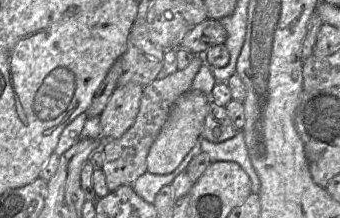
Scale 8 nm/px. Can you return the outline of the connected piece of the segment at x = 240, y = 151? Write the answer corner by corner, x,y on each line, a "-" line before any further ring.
238,131
234,137
220,143
212,143
206,139
200,141
202,152
210,157
212,163
236,162
250,178
252,193
259,193
260,181
249,158
242,131

